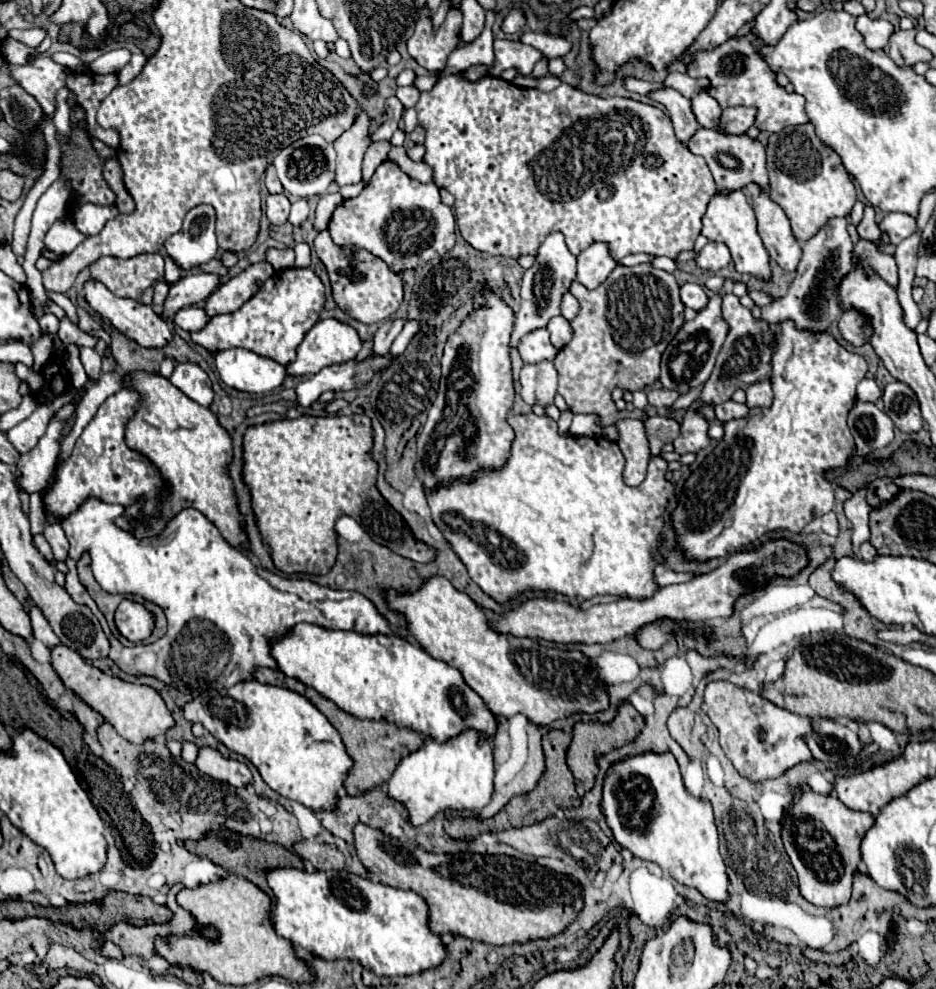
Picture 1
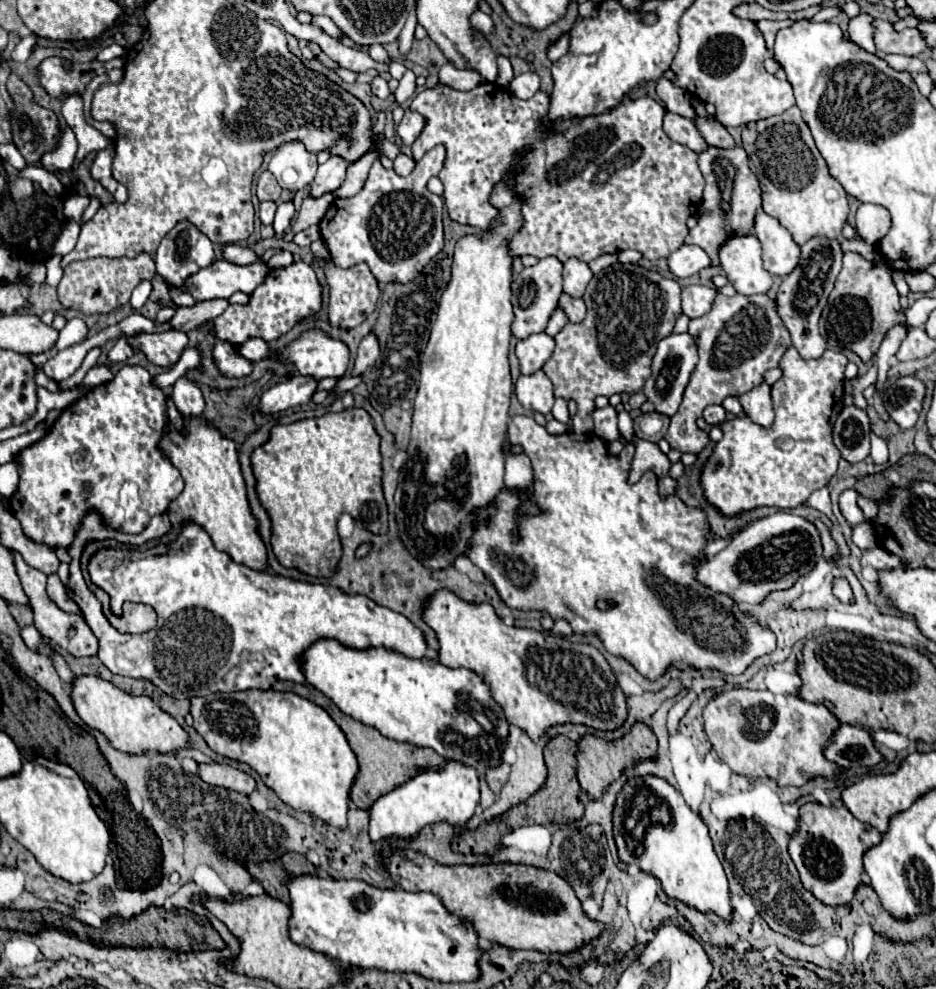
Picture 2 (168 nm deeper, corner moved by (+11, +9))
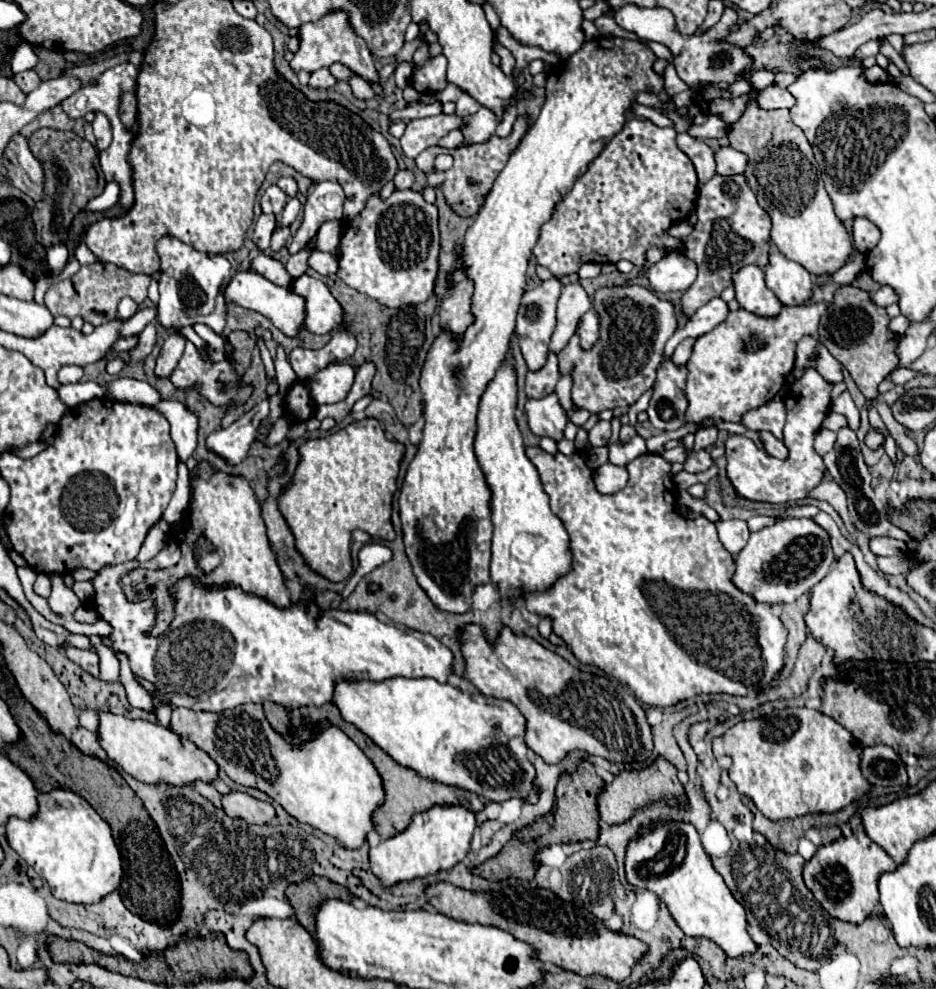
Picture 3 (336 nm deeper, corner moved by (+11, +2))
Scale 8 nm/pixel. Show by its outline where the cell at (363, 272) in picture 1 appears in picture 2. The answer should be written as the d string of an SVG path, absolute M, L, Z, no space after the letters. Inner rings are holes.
M326 261L326 277L330 285L330 309L328 309L330 325L342 327L342 329L356 327L376 309L376 303L380 299L380 289L368 265L358 263L350 269L338 269L332 261Z

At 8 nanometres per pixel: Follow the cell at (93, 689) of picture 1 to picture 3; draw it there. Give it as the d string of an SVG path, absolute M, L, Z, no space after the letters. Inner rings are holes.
M98 712L98 742L106 750L106 754L130 776L136 780L142 780L146 784L166 782L166 784L192 784L192 780L200 778L204 782L210 782L218 776L216 762L200 750L194 742L190 742L184 736L174 734L170 728L164 728L160 724L128 718L112 712Z

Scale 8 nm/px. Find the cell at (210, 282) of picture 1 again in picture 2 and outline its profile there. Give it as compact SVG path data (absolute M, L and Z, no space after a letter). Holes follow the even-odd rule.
M222 259L192 275L186 281L186 287L196 301L218 299L218 297L228 299L238 291L252 295L256 285L264 283L264 277L268 275L268 271L270 269L264 263L240 267Z

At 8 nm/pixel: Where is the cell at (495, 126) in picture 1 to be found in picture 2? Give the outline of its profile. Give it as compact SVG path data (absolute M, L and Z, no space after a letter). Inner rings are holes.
M438 83L414 97L410 109L418 111L426 119L426 127L412 145L412 155L418 161L432 147L446 147L446 161L438 179L444 185L444 201L450 219L486 231L490 221L498 215L498 211L488 203L492 187L514 163L520 163L524 171L514 177L514 191L524 197L524 227L510 241L512 255L534 255L538 259L552 255L560 263L568 257L576 257L588 263L606 253L634 249L642 253L644 259L654 261L668 257L672 251L682 247L688 235L686 219L696 213L702 203L704 177L696 163L698 155L692 149L674 143L664 133L662 119L666 109L650 97L626 97L620 107L604 115L558 123L558 133L544 137L542 117L546 115L548 105L550 97L542 91L532 99L522 101L496 83L482 83L470 93L460 93ZM522 149L526 149L526 157L518 159L516 153Z

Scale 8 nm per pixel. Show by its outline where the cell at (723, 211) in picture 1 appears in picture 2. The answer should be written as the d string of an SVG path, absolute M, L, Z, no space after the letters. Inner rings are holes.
M754 235L730 237L720 249L720 263L740 295L766 293L772 287L772 275L762 267L760 241Z

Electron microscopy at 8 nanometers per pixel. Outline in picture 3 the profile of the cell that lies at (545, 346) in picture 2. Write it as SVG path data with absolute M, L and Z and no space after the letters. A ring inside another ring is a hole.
M548 352L546 364L540 370L530 370L526 374L526 396L528 398L540 398L546 396L548 392L554 392L556 382L560 380L560 372L558 372L558 358L556 354Z

